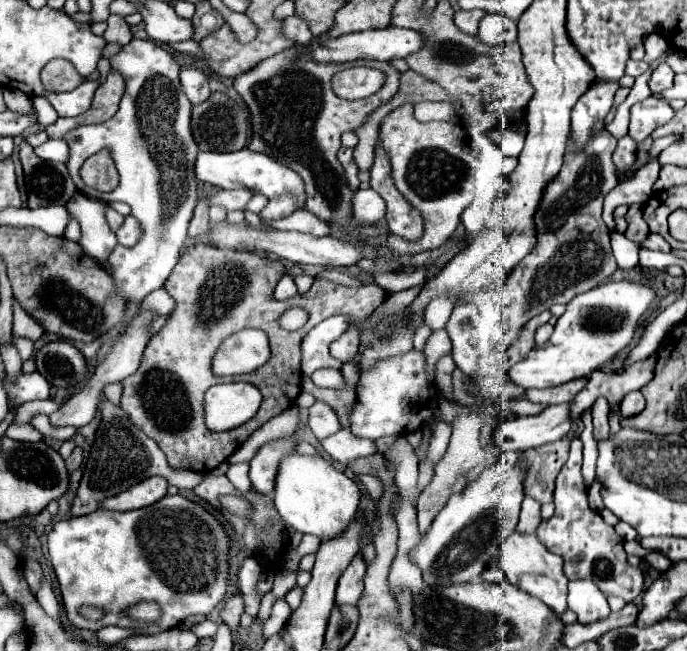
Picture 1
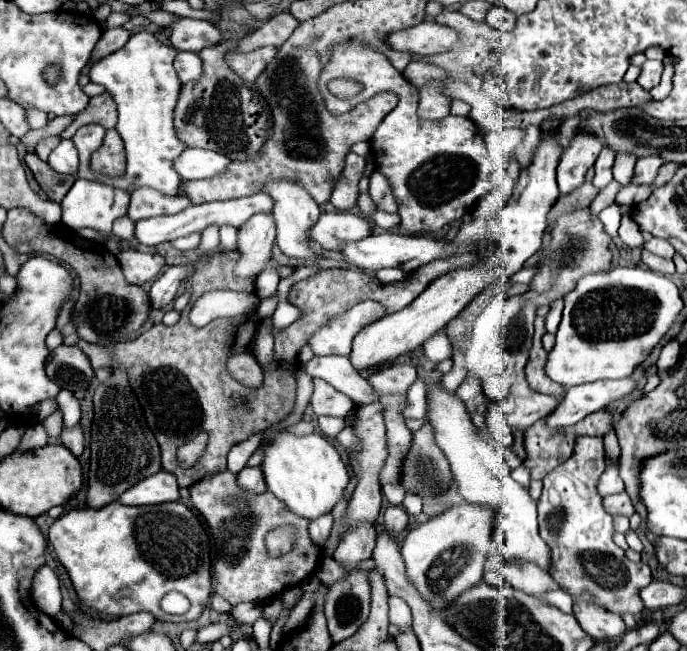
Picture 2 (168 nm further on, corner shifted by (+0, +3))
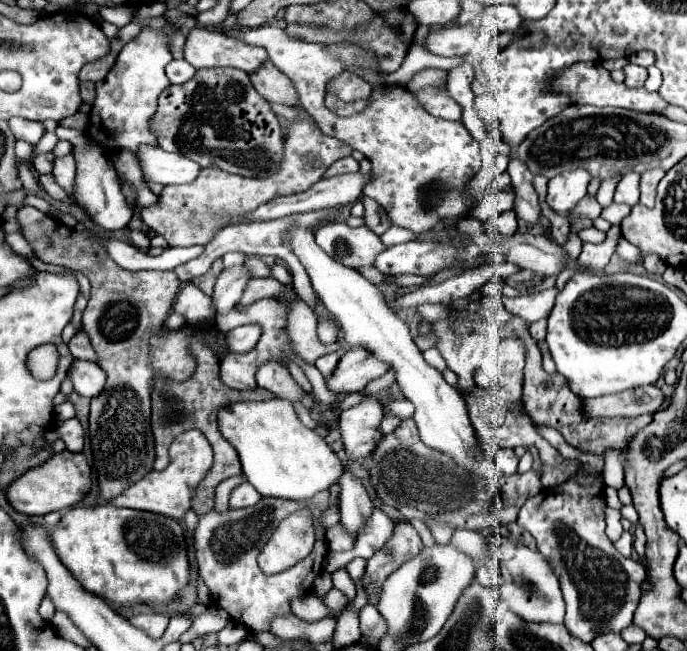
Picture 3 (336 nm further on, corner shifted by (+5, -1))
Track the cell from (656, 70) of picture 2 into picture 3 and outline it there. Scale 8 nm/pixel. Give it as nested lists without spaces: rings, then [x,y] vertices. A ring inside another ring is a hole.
[[[635,63],[625,65],[625,67],[623,67],[623,73],[625,73],[625,81],[623,81],[623,83],[625,83],[627,87],[631,87],[631,89],[643,87],[643,83],[645,83],[645,79],[647,79],[647,71],[645,71],[643,67],[635,65]]]

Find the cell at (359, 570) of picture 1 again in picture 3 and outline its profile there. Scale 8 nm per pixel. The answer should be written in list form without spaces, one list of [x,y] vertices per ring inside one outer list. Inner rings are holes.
[[[343,471],[339,485],[341,485],[341,493],[339,493],[341,523],[351,533],[359,533],[363,523],[367,521],[367,517],[373,511],[371,497],[369,497],[365,485],[361,483],[361,479],[355,477],[351,471]]]

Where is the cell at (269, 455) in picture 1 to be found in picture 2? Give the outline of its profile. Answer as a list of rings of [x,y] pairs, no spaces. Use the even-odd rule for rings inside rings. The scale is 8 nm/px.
[[[244,467],[238,473],[238,483],[242,489],[248,489],[252,493],[264,493],[266,491],[266,481],[264,481],[262,469],[256,469],[256,467]]]

